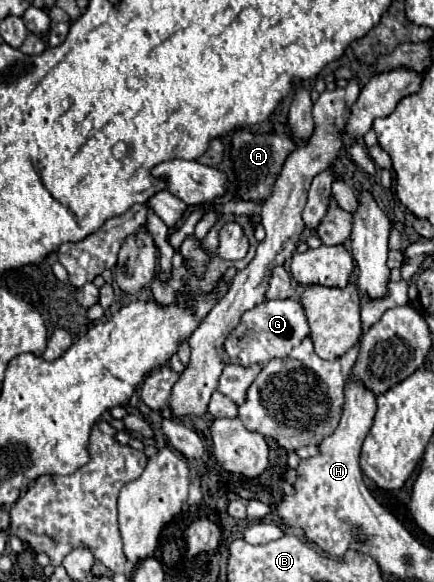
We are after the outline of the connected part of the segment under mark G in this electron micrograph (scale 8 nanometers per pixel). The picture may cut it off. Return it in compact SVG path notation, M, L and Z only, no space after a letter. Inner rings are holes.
M279 299L279 301L263 301L253 311L247 311L241 317L241 323L229 333L229 339L225 341L225 353L229 355L231 363L251 365L259 363L265 365L273 357L285 357L289 351L301 343L309 335L309 325L305 317L305 309L299 301L293 299Z

